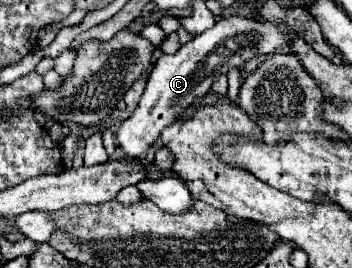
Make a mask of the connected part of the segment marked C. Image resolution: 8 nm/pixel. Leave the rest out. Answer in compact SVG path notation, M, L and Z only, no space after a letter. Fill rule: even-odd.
M224 17L212 29L182 45L174 55L164 53L152 69L138 107L118 127L116 141L120 149L132 159L144 159L148 147L160 139L160 131L174 123L174 119L178 119L178 115L188 109L194 99L210 93L212 81L220 73L228 73L228 69L240 67L252 57L272 55L274 51L290 53L290 35L280 31L274 23L256 17Z

